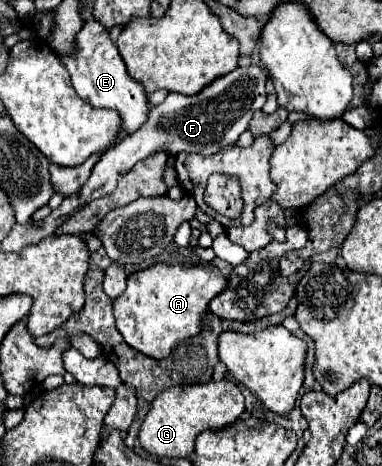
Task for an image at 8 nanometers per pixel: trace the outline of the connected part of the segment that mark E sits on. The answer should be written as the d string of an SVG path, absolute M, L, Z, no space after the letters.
M89 20L77 32L75 44L77 44L77 52L59 56L59 60L67 68L67 72L71 74L73 88L77 90L77 94L85 102L89 102L91 106L115 108L123 118L121 136L135 132L147 120L147 114L149 114L147 94L145 94L143 86L127 74L127 68L125 68L125 62L123 62L119 50L117 50L117 44L113 44L113 40L109 38L109 30L105 30L95 20Z

